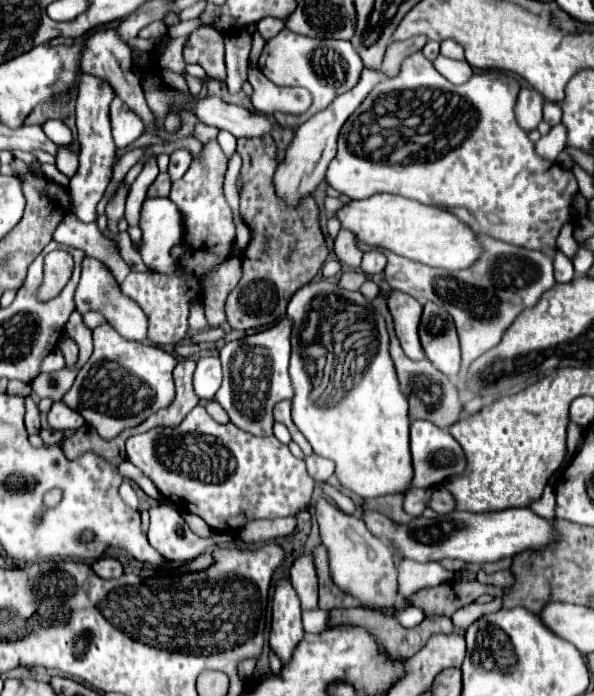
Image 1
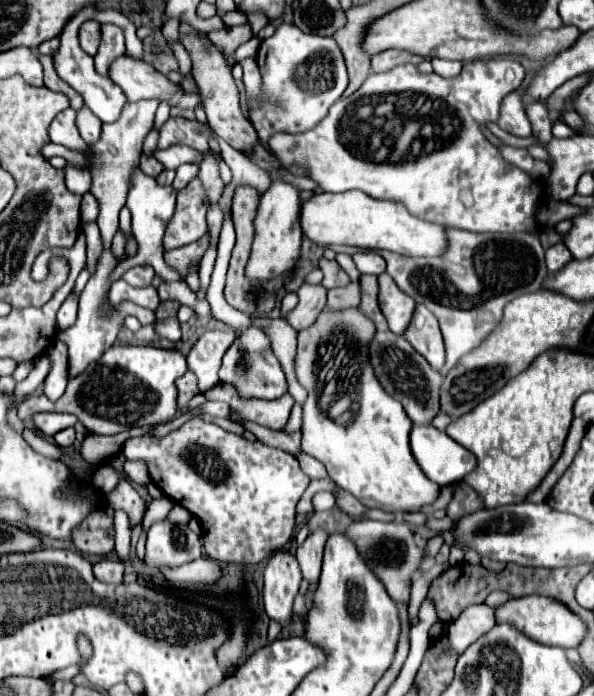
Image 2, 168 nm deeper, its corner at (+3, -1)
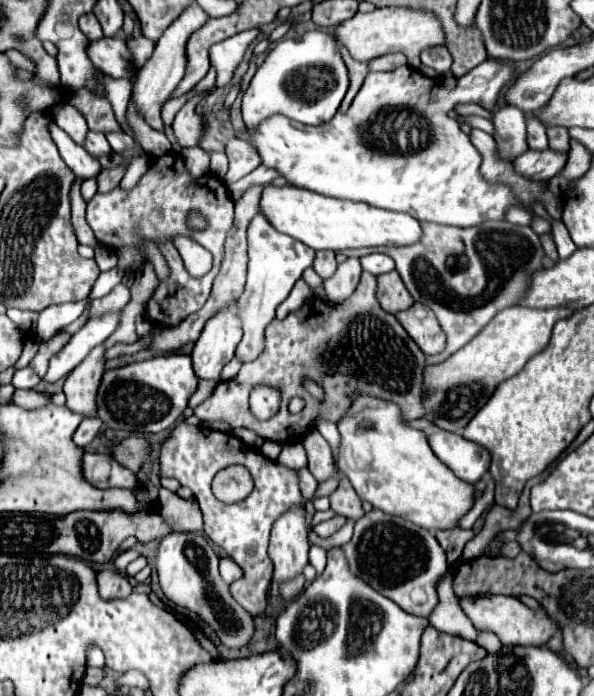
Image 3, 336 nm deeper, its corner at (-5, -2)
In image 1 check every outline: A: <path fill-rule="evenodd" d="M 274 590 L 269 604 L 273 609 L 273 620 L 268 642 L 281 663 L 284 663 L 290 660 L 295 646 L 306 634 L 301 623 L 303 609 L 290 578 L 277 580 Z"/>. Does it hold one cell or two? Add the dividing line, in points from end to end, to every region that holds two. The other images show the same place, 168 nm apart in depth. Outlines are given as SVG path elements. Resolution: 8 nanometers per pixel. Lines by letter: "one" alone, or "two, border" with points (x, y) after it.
A: one

